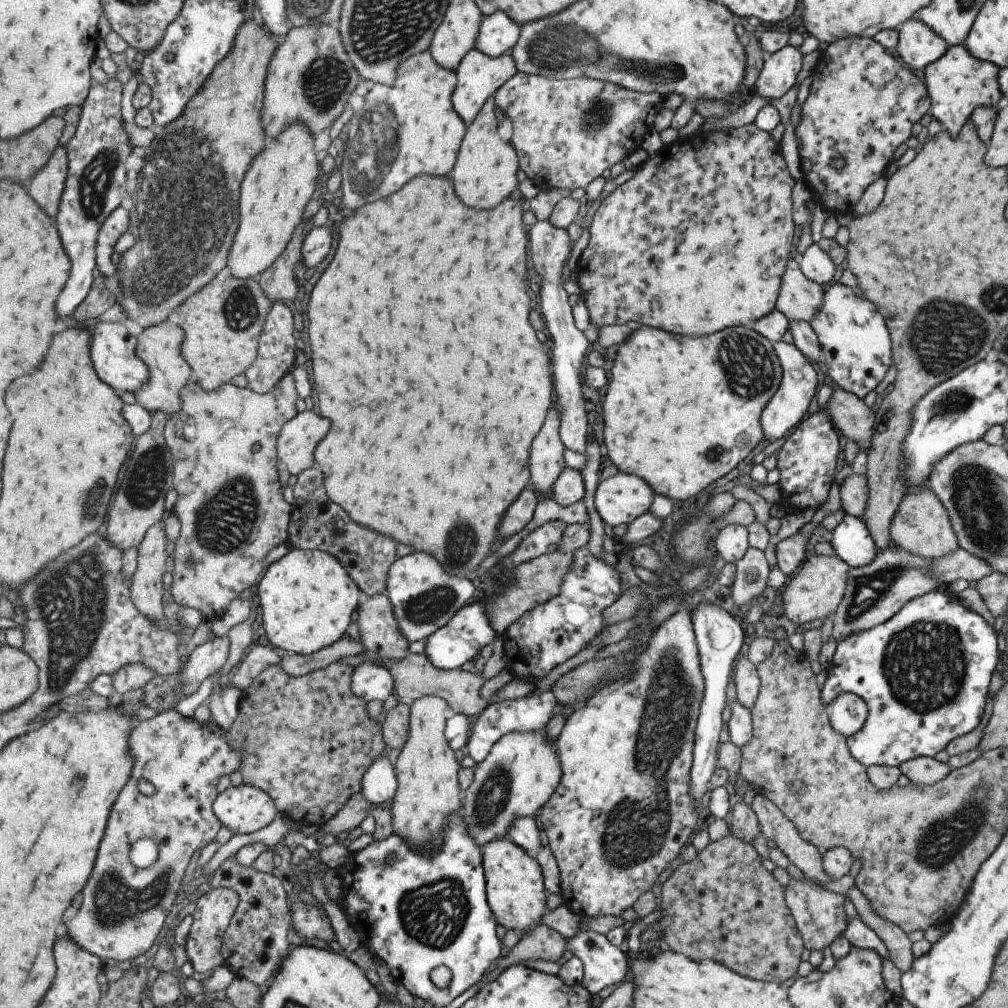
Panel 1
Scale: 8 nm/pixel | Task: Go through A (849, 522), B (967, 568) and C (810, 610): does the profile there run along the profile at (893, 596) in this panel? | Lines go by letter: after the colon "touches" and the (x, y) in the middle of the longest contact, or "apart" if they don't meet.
A: touches (864, 564)
B: touches (933, 575)
C: touches (843, 591)

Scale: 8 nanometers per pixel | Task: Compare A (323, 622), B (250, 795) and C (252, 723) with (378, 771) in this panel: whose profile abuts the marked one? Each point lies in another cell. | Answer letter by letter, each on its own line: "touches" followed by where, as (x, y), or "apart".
A: apart
B: apart
C: touches (370, 767)

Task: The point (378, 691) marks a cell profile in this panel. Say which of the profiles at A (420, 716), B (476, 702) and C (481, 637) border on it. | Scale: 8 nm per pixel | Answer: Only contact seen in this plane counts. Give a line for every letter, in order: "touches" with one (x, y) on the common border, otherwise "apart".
A: apart
B: touches (368, 658)
C: apart

